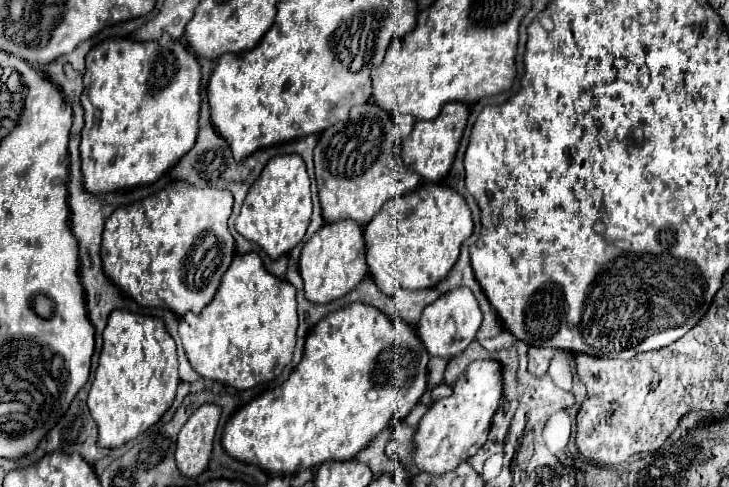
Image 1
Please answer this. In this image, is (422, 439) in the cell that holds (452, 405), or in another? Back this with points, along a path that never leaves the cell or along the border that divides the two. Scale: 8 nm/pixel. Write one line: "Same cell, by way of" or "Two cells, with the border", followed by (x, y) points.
Same cell, by way of (429, 442)

